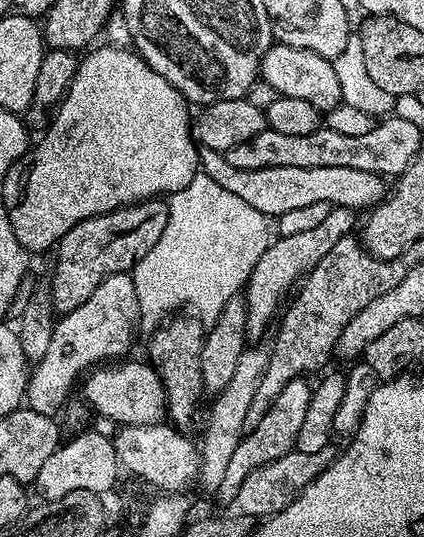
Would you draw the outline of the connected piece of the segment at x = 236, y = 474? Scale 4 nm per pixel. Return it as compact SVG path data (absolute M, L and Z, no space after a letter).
M305 378L288 381L288 385L284 385L284 389L276 393L264 417L260 417L260 421L243 434L235 451L232 452L232 458L228 460L228 470L224 472L224 477L218 486L217 498L232 501L240 485L244 485L244 477L248 477L248 473L260 469L260 465L268 465L276 461L276 457L284 457L289 451L295 450L296 433L300 433L300 425L306 416L312 390L311 384L308 385L306 382Z

